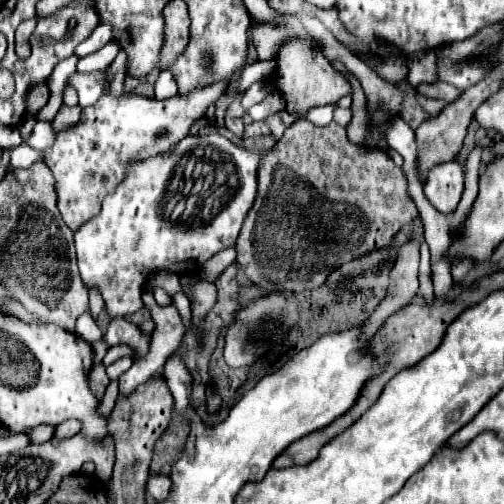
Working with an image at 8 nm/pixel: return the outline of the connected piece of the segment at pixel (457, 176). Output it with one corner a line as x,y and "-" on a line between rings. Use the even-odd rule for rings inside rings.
457,161
439,163
429,169
423,191
437,211
445,215
455,211
463,193
463,175
463,167

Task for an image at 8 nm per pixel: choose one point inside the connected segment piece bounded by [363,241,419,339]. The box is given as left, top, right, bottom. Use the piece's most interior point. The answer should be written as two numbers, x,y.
404,285

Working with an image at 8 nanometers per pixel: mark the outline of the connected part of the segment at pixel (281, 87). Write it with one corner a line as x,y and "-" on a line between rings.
289,39
279,47
279,53
275,55
275,71
271,73
271,85
281,93
285,99
287,111
293,113
305,113
311,107
319,105
335,105
341,97
351,95
351,83
347,75
335,71
331,63
321,55
321,47
315,39

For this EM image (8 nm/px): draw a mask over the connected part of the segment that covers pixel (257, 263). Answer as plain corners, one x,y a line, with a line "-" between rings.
299,121
285,129
283,137
261,159
257,169
257,197
237,237
237,263
249,281
263,291
301,293
319,289
337,267
373,249
387,247
389,237
417,215
415,203
407,195
403,171
393,165
391,157
349,143
345,127
337,123
315,127
307,121

